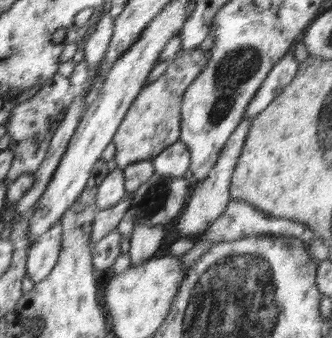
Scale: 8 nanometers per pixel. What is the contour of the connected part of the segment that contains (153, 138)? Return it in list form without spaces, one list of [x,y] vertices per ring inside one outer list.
[[[195,47],[188,51],[170,60],[165,73],[145,85],[129,107],[112,140],[116,146],[114,159],[117,169],[127,168],[139,161],[151,161],[165,148],[180,140],[181,99],[207,65],[208,50]]]

